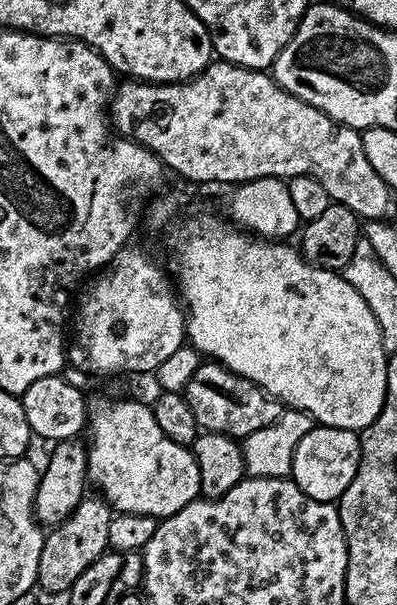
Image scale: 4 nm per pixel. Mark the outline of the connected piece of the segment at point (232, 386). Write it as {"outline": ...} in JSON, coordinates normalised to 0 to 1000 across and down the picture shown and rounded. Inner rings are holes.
{"outline":[[[529,595],[504,597],[466,650],[476,674],[486,674],[486,688],[496,688],[504,712],[572,717],[594,727],[625,724],[637,714],[657,714],[657,707],[688,701],[715,679],[705,664],[647,635],[567,610],[554,598]]]}

